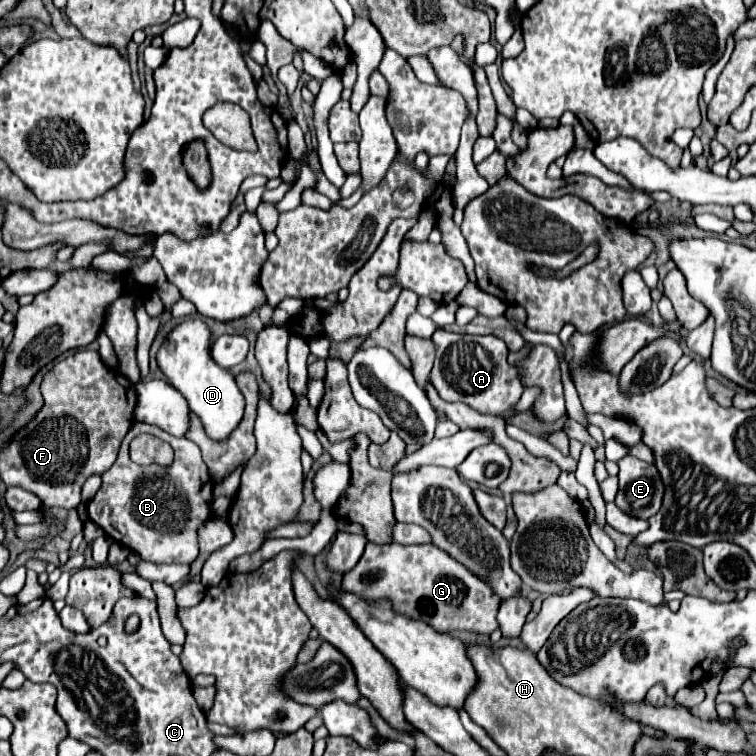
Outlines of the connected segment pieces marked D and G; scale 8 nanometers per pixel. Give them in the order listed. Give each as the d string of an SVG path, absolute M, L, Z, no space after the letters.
M187 318L169 332L165 344L157 352L157 364L167 380L187 398L191 412L201 418L207 434L213 440L227 440L243 418L245 400L235 384L233 374L213 362L209 354L211 338L211 330L201 318Z
M367 544L361 560L353 570L343 576L343 590L363 596L367 600L389 598L397 612L423 620L439 632L471 630L479 634L491 634L497 630L497 610L501 598L489 588L489 584L461 566L455 558L445 554L433 544L403 546L403 544Z

